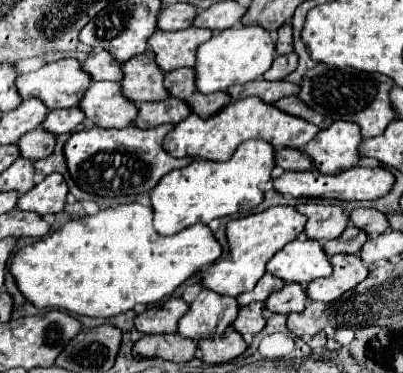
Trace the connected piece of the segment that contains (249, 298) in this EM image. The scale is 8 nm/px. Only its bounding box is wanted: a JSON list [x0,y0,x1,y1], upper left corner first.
[237,273,285,307]

